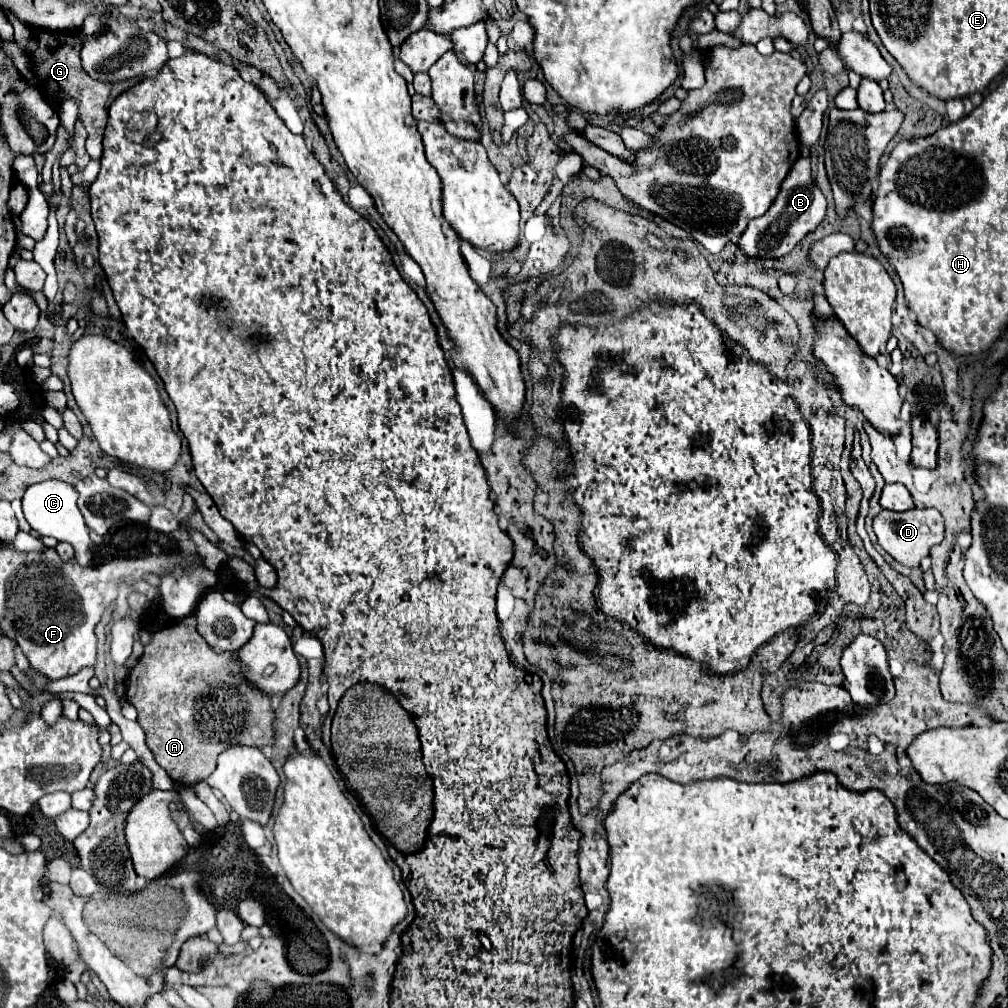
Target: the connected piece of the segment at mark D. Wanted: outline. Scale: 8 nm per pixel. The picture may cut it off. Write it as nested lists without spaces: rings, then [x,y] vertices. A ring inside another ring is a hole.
[[[912,508],[906,512],[882,510],[874,518],[874,534],[878,536],[878,544],[900,564],[908,568],[920,566],[920,560],[930,554],[930,548],[944,540],[944,520],[934,508]]]

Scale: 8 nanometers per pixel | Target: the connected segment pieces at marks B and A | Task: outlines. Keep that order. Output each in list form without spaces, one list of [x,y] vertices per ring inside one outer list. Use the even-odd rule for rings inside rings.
[[[798,158],[794,162],[794,166],[790,168],[788,176],[782,180],[778,196],[772,202],[772,206],[768,208],[768,212],[762,214],[760,218],[748,222],[748,228],[742,234],[738,246],[748,256],[780,258],[780,256],[792,252],[794,246],[824,220],[824,214],[826,214],[826,198],[816,188],[816,184],[810,176],[810,160]]]
[[[186,616],[182,622],[152,634],[150,644],[144,646],[142,658],[128,674],[126,700],[138,710],[138,724],[146,732],[146,744],[154,754],[154,760],[168,772],[174,782],[184,786],[196,786],[198,782],[208,780],[216,768],[218,754],[228,746],[246,744],[262,748],[274,742],[274,712],[270,708],[270,698],[260,696],[260,692],[254,688],[248,688],[248,682],[244,676],[240,676],[236,652],[216,652],[202,640],[202,636],[196,632],[194,616]]]

